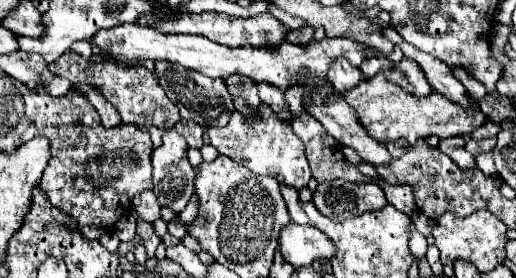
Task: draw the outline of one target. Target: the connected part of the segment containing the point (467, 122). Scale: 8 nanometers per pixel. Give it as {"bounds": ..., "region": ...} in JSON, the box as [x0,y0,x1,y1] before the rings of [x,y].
{"bounds":[343,73,489,143],"region":[[[377,73],[375,77],[361,81],[355,89],[345,93],[343,97],[353,109],[357,109],[367,133],[381,143],[395,141],[401,137],[409,141],[417,141],[419,137],[427,139],[429,135],[437,135],[439,139],[447,139],[455,135],[469,135],[473,133],[473,129],[489,121],[473,97],[469,97],[467,107],[449,101],[435,89],[431,89],[427,97],[415,97],[407,93],[403,87],[391,83],[385,77],[385,73]]]}

